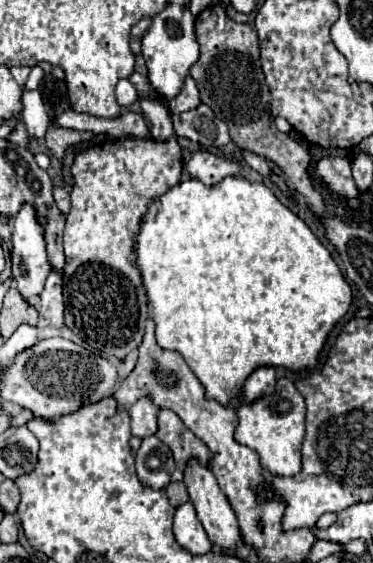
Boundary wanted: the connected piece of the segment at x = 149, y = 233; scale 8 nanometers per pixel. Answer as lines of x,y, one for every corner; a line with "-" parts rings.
226,176
216,186
204,186
200,180
190,178
184,180
172,188
168,188
164,194
156,200
158,210
154,220
142,220
140,230
134,236
134,252
136,252
136,264
142,274
142,284
148,294
150,304
150,316
156,324
156,342
164,350
180,352
190,370
196,374
200,384
206,390
206,398
220,402
226,406
234,396
242,392
242,386
252,374
252,370
260,366
284,366
288,370
300,370
300,368
312,368
318,362
318,354
326,342
328,332
332,326
346,314
346,310
352,304
352,292
348,282
344,280
338,264
332,260
330,252
322,246
322,242
314,236
314,232
290,210
286,208
270,188
264,184
252,184
246,178
238,176

